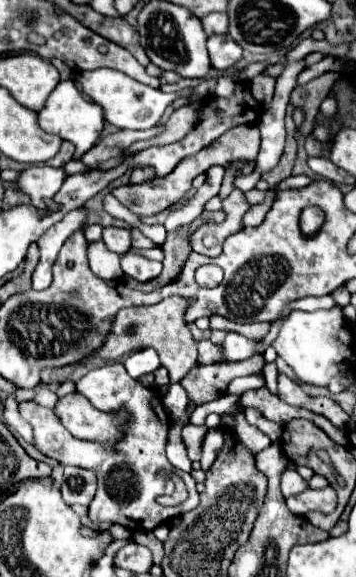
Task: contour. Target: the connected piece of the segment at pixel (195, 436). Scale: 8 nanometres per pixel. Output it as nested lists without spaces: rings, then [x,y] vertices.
[[[186,425],[182,429],[182,441],[186,445],[186,453],[188,459],[192,463],[200,461],[200,443],[204,439],[204,431],[208,431],[208,427],[196,427],[196,425]]]

